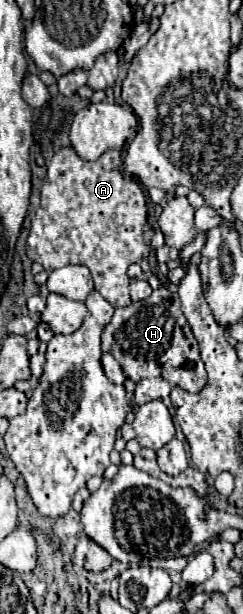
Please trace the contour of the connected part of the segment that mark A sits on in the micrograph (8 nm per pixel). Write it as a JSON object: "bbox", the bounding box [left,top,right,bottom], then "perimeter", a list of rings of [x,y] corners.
{"bbox":[26,147,148,307],"perimeter":[[[66,147],[66,149],[60,149],[48,165],[48,175],[40,189],[40,207],[36,211],[36,219],[32,223],[32,229],[26,241],[26,255],[32,261],[40,263],[48,273],[52,269],[58,269],[70,263],[86,265],[92,273],[96,291],[114,307],[126,307],[130,305],[130,295],[128,295],[130,279],[126,275],[126,269],[128,265],[140,263],[142,259],[148,257],[148,247],[142,241],[142,233],[148,229],[146,215],[148,215],[146,195],[136,179],[124,175],[122,153],[118,149],[106,151],[96,161],[84,161],[76,155],[72,147]]]}

